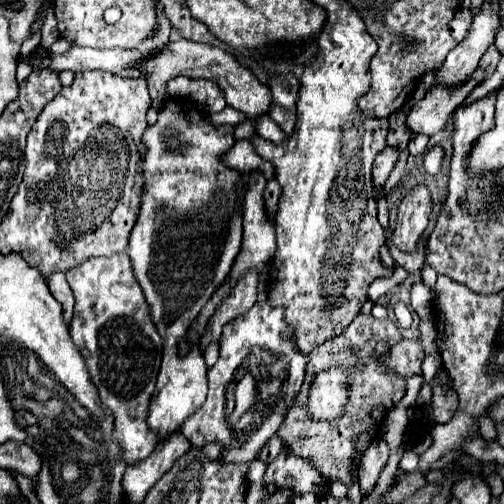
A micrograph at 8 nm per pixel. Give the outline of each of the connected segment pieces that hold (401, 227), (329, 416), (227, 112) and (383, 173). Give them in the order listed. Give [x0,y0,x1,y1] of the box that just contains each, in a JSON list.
[[393,186,433,250],[309,366,357,422],[207,108,247,126],[373,146,399,188]]

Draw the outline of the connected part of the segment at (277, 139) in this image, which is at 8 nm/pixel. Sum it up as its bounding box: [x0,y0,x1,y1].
[253,114,289,144]

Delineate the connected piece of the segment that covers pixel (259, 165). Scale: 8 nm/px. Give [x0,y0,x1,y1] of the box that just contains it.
[223,140,275,180]

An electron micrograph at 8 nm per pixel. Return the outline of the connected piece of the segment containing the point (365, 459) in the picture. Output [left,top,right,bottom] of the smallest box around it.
[359,440,389,494]

